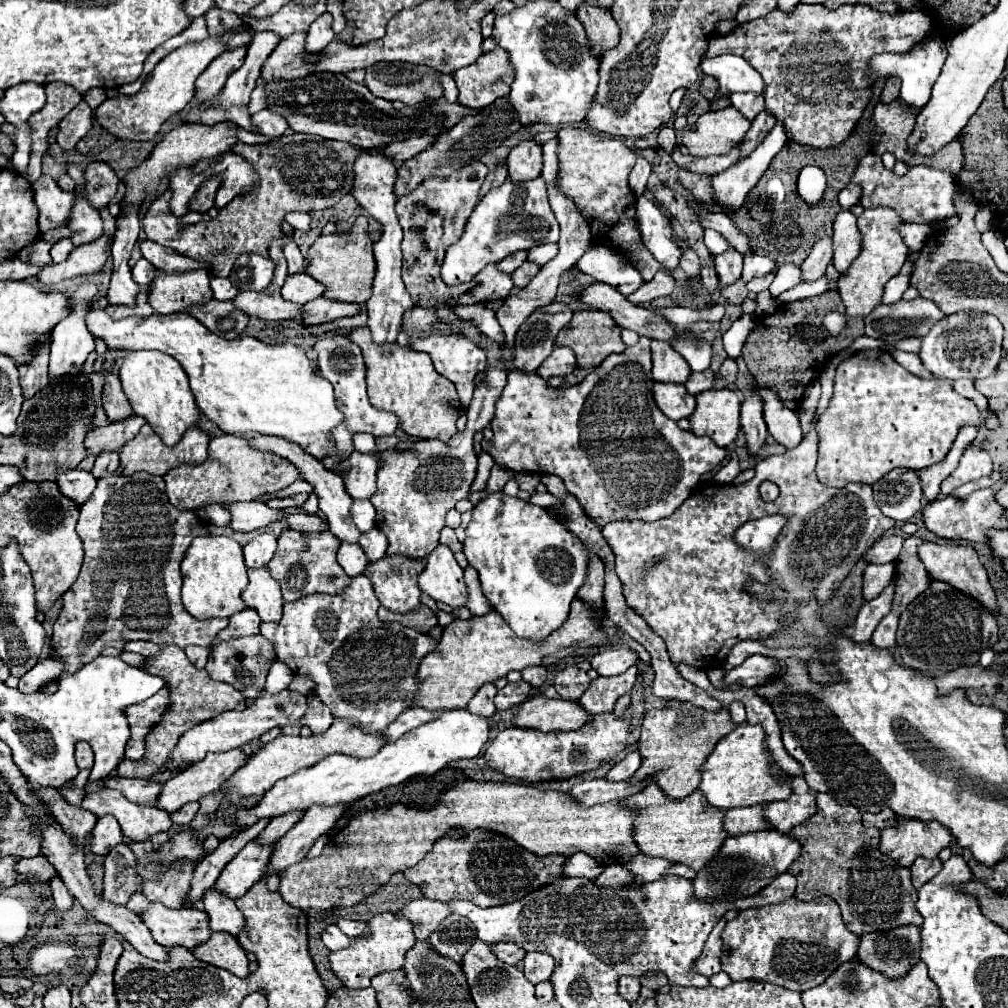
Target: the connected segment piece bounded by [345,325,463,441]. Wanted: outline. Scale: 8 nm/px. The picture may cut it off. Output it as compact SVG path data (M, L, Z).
M353 327L345 333L363 351L367 367L367 393L369 401L379 407L393 411L399 417L399 427L419 439L441 439L449 441L457 431L455 421L463 411L457 399L455 385L435 371L431 357L427 353L415 351L409 345L401 347L397 341L387 345L377 345L369 333L369 327Z

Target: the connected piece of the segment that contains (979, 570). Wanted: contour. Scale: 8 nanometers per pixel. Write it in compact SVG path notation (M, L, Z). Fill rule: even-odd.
M923 543L919 547L919 557L923 561L923 565L927 567L929 575L933 579L939 579L939 581L945 581L949 585L953 585L955 589L963 591L965 595L971 595L975 599L979 599L989 611L997 611L997 605L995 605L995 593L989 585L989 577L987 577L987 571L985 567L979 563L977 559L977 553L973 551L973 547L969 545L937 545L937 543Z

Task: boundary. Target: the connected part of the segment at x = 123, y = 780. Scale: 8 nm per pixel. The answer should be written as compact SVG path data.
M109 777L105 779L105 787L121 791L129 801L139 803L139 805L155 805L159 793L161 793L161 783L155 781L145 781L145 779L127 779L127 777Z

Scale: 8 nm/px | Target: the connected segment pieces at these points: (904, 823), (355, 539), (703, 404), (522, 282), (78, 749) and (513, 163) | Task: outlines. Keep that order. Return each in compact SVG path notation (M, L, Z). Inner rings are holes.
M901 819L897 825L881 831L879 849L895 859L903 867L911 867L917 857L935 859L941 849L949 847L951 831L933 821L923 823L919 819Z
M249 435L249 441L255 449L261 449L261 451L271 451L271 453L277 453L285 459L289 459L303 475L305 481L313 483L315 487L315 493L319 495L319 509L327 515L327 523L329 523L329 531L333 535L337 535L341 541L345 543L359 543L359 537L361 537L361 531L357 529L357 525L353 525L353 517L349 515L349 509L353 505L353 499L349 497L349 493L345 493L345 483L339 475L331 473L329 469L325 469L321 465L321 461L317 461L315 457L309 457L309 453L305 453L299 445L293 445L291 441L285 441L281 437L265 437L265 435Z
M709 389L697 395L697 409L689 417L695 435L711 437L719 447L735 441L739 423L739 397L733 389Z
M525 261L519 269L515 269L513 273L511 273L511 277L513 277L513 283L515 283L515 287L519 287L519 289L523 289L537 273L539 273L539 265L537 263L533 263L533 261Z
M77 743L75 745L75 761L79 769L91 769L93 767L93 751L89 747L89 743Z
M521 141L507 157L509 177L513 181L527 181L541 173L541 145L535 141Z

